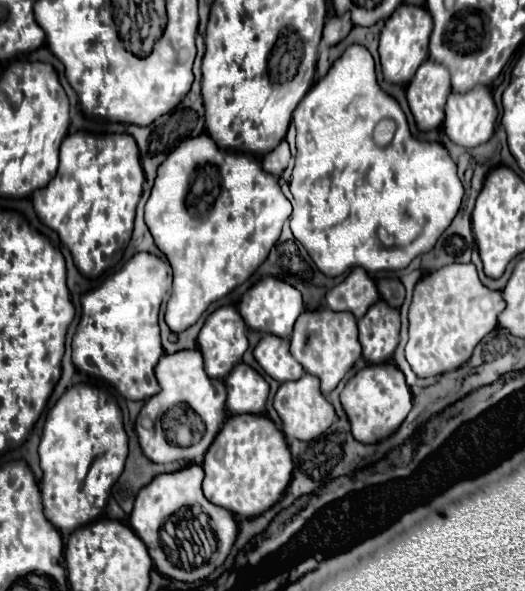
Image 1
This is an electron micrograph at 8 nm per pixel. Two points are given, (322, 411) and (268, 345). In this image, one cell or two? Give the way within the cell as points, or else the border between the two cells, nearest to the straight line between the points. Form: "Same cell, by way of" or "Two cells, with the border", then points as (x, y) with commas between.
Two cells, with the border (281, 384), (285, 383), (286, 381), (298, 380), (300, 379), (300, 377), (302, 377), (302, 375), (304, 375), (305, 372)

